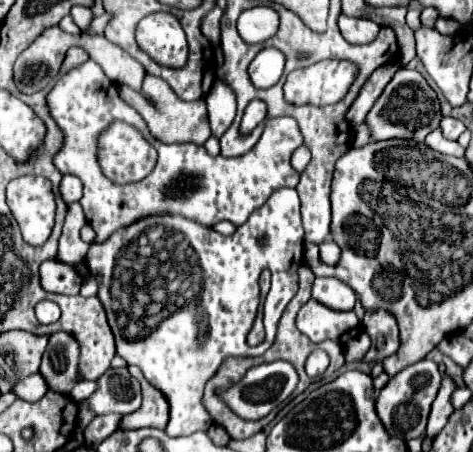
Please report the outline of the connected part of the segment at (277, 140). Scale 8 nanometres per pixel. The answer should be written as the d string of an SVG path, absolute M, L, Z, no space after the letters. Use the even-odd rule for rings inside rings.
M88 60L62 76L48 94L48 106L52 118L66 136L54 164L62 174L74 174L82 180L84 196L80 198L80 204L84 202L86 220L96 232L94 242L106 240L106 236L114 234L118 228L126 228L126 224L134 224L134 220L142 220L142 216L156 214L186 216L202 226L214 226L222 220L240 226L276 188L296 188L300 182L300 174L294 172L290 156L302 146L302 134L298 122L290 116L268 118L256 146L248 154L236 158L222 158L220 154L210 156L204 146L194 142L164 144L150 134L144 118L118 96L116 84L94 60ZM116 120L136 126L158 150L156 168L146 178L132 184L112 182L104 176L98 162L98 136Z

